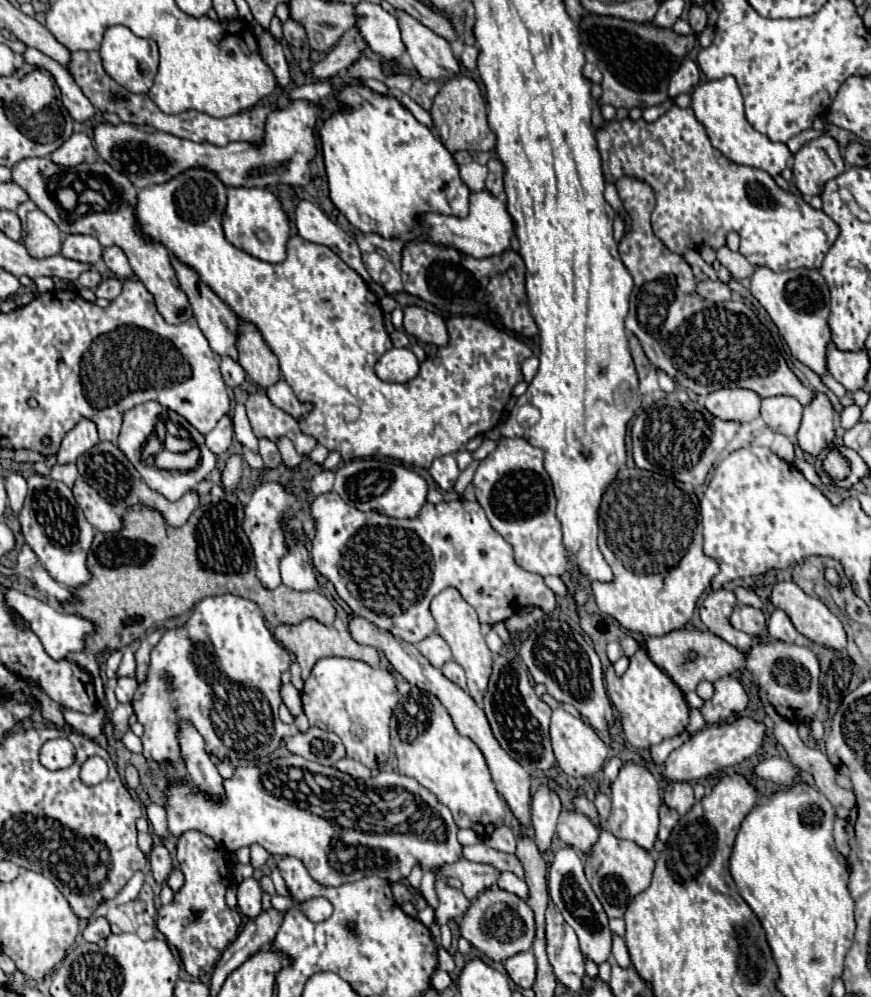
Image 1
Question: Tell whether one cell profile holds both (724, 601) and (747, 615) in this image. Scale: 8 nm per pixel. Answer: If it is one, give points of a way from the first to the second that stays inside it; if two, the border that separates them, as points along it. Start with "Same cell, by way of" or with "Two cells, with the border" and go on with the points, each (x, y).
Two cells, with the border (738, 604), (730, 615), (731, 625), (755, 640)

